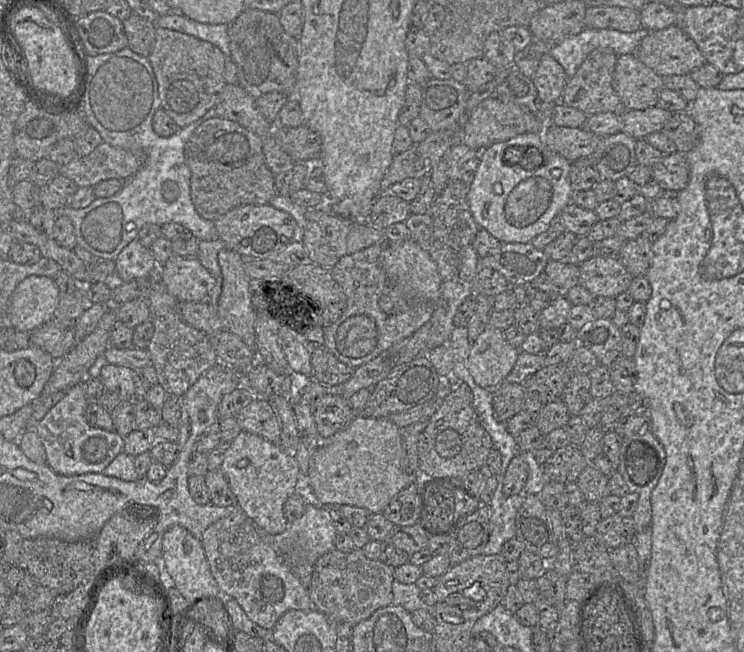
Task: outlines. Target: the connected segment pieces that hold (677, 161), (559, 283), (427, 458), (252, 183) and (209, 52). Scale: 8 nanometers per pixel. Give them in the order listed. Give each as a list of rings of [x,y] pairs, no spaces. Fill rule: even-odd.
[[[675,152],[665,155],[661,161],[650,167],[652,179],[657,181],[663,190],[680,192],[690,180],[690,167],[686,154]]]
[[[549,260],[532,284],[537,290],[552,297],[566,297],[570,289],[580,285],[579,265],[569,261]]]
[[[457,383],[429,418],[418,439],[420,474],[425,478],[435,476],[460,476],[464,478],[485,464],[493,442],[482,426],[474,408],[473,394],[465,383]]]
[[[219,116],[195,129],[185,146],[185,157],[191,171],[191,200],[201,217],[215,222],[236,207],[269,204],[277,194],[275,175],[266,164],[261,139],[238,123]]]
[[[157,27],[153,49],[148,56],[158,82],[161,108],[184,128],[214,108],[226,84],[226,57],[214,44],[175,30]]]

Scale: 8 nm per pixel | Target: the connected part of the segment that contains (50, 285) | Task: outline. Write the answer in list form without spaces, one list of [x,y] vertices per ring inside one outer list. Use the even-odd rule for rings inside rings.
[[[29,276],[11,295],[7,323],[16,330],[32,332],[57,314],[59,301],[60,291],[53,278]]]

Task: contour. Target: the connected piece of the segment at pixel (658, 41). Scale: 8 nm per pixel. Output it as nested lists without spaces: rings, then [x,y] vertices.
[[[678,24],[650,31],[633,54],[662,77],[690,74],[706,63],[695,41]]]

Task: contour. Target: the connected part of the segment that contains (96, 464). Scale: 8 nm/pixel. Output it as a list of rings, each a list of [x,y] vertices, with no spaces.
[[[79,383],[46,413],[34,428],[45,448],[47,464],[57,474],[72,476],[102,473],[123,451],[124,437],[115,431],[103,430],[87,423],[85,411],[88,404],[85,384]]]

